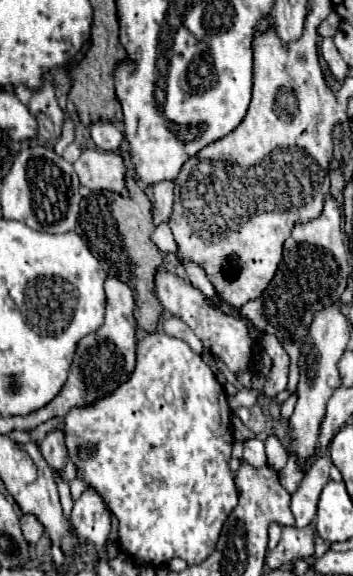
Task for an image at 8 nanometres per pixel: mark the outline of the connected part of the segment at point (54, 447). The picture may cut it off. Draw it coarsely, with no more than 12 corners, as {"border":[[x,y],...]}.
{"border":[[48,432],[40,452],[52,470],[64,472],[64,432]]}

